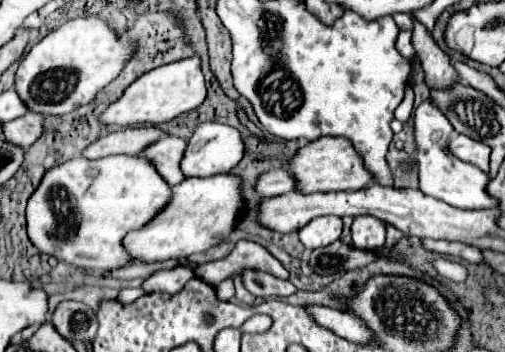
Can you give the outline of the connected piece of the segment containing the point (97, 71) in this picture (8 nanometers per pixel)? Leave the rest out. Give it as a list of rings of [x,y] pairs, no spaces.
[[[76,17],[50,31],[20,61],[16,91],[30,111],[64,115],[90,103],[136,55],[138,45],[124,41],[120,33],[100,17]]]

